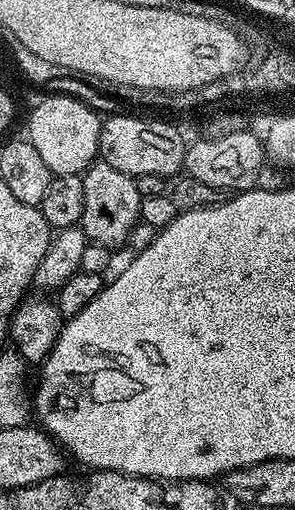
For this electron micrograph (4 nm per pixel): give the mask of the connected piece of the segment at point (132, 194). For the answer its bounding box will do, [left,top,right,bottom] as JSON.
[81,161,143,249]

